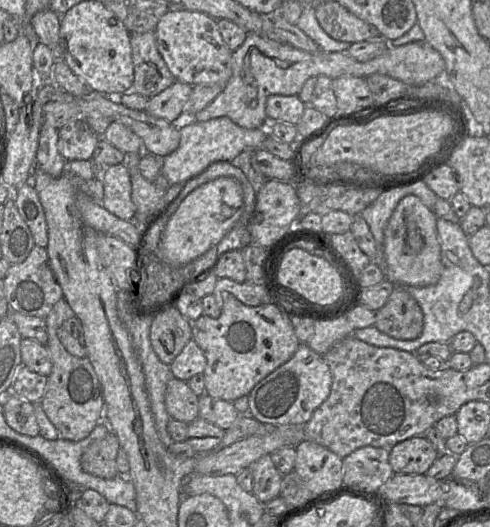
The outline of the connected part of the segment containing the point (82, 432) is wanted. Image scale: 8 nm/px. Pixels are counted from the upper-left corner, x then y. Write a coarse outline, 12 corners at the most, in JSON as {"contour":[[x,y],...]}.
{"contour":[[64,298],[45,318],[52,370],[41,405],[58,438],[78,442],[104,420],[88,357],[58,328],[82,324]]}

